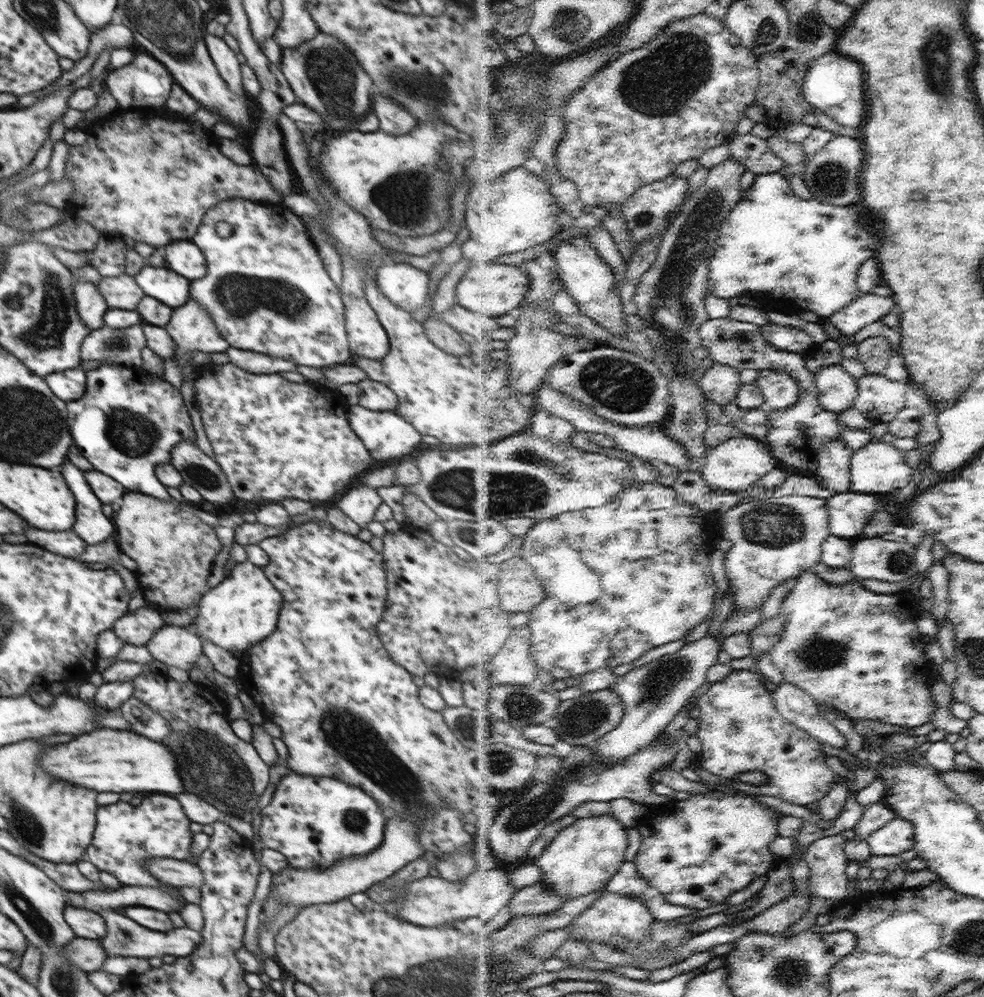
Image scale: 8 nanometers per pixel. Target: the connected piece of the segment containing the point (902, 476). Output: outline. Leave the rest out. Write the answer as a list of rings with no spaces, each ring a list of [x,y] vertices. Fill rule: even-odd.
[[[882,440],[872,441],[868,446],[855,451],[854,456],[852,456],[852,491],[868,492],[869,494],[896,493],[910,484],[915,470],[914,454],[900,450],[893,443]]]

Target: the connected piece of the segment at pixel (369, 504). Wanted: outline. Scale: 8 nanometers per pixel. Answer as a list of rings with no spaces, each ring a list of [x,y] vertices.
[[[368,486],[350,487],[336,499],[336,507],[356,522],[360,529],[366,529],[375,520],[377,509],[382,504],[377,490]]]

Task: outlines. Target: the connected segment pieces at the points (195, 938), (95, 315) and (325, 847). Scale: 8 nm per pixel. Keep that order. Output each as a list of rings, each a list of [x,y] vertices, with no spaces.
[[[100,910],[100,915],[106,921],[106,927],[108,932],[106,936],[100,940],[104,952],[108,954],[108,957],[116,956],[132,956],[134,958],[162,958],[166,954],[176,957],[187,957],[194,952],[194,949],[202,943],[202,934],[200,931],[192,930],[188,927],[174,927],[168,932],[156,932],[156,930],[150,930],[140,926],[140,924],[134,922],[126,915],[117,913],[116,910]]]
[[[76,280],[73,285],[73,292],[80,320],[86,323],[86,327],[92,331],[102,328],[104,314],[106,314],[109,306],[106,304],[104,296],[101,296],[98,285],[90,282],[90,280]]]
[[[291,770],[276,784],[270,803],[260,810],[260,814],[262,822],[259,836],[263,848],[281,852],[288,864],[298,869],[324,869],[342,857],[365,855],[374,851],[382,845],[388,819],[380,803],[360,787],[336,778],[302,776]]]

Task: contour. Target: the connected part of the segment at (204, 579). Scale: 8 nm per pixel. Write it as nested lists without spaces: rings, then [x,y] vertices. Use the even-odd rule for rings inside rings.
[[[126,491],[122,498],[122,508],[116,512],[114,535],[123,554],[126,554],[137,565],[136,578],[143,594],[151,598],[153,608],[158,611],[180,611],[195,607],[208,588],[208,577],[213,569],[213,561],[221,551],[215,530],[205,524],[196,514],[152,496],[134,491]]]

